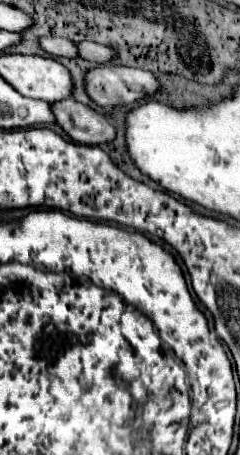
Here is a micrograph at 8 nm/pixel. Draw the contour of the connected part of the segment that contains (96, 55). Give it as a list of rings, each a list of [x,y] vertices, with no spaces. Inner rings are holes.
[[[86,40],[76,42],[76,48],[78,48],[78,58],[84,58],[84,60],[90,60],[96,64],[104,64],[114,56],[114,52],[110,52],[110,48],[94,44],[94,42],[86,42]]]

